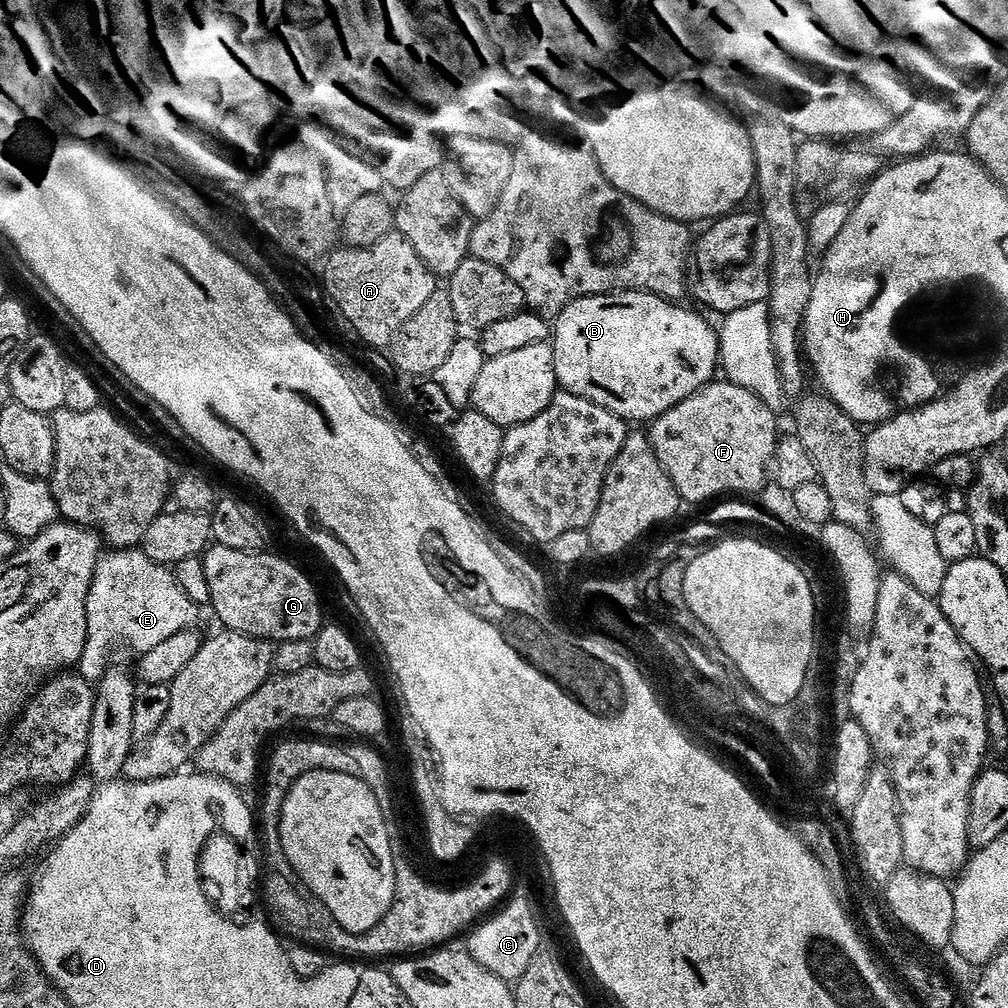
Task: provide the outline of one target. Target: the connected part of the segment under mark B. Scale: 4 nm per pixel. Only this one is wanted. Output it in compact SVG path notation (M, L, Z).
M643 290L607 292L601 296L579 296L577 300L572 300L560 311L559 316L555 317L554 335L550 340L559 387L565 392L573 392L576 396L586 398L590 402L610 410L616 416L622 417L625 422L633 422L632 420L651 422L662 414L666 414L666 410L678 406L678 402L690 398L690 394L694 394L699 388L705 388L707 384L713 383L715 376L712 375L715 374L716 370L718 372L718 369L721 367L719 331L715 327L712 329L712 324L706 317L699 316L694 309L683 308L684 306L683 303L665 300L662 296L655 296L653 292Z

